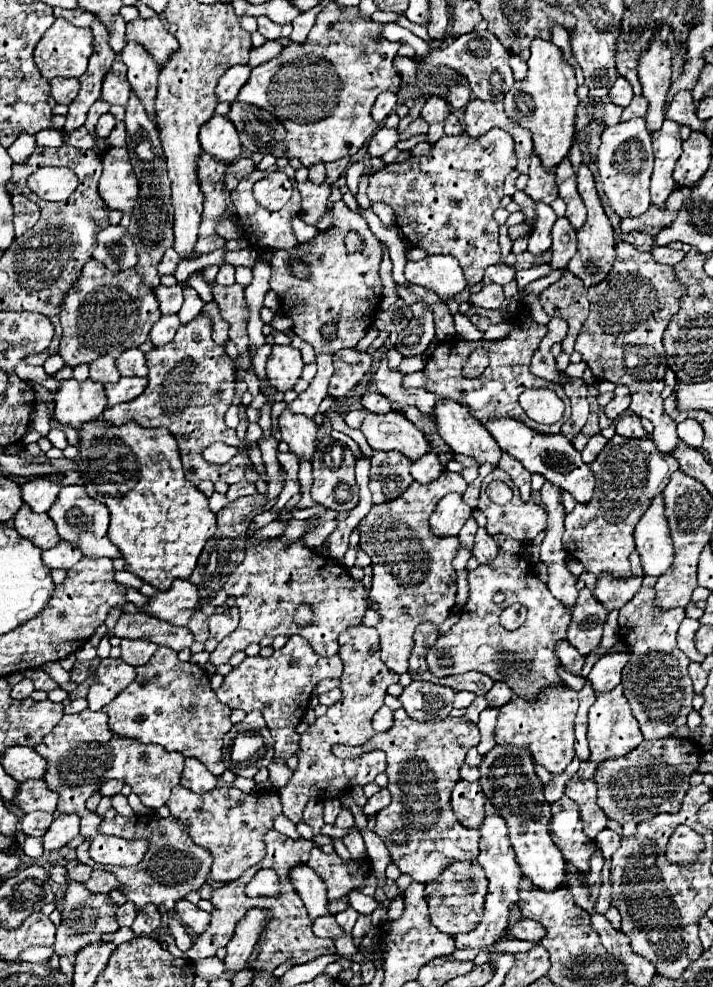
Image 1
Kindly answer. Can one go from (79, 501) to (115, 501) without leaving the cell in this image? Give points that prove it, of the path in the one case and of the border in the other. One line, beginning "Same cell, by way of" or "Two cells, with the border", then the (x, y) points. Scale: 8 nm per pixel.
Two cells, with the border (80, 483), (84, 485), (85, 492), (93, 500), (101, 502), (101, 504), (104, 504), (109, 509), (110, 524), (108, 535), (111, 541)

